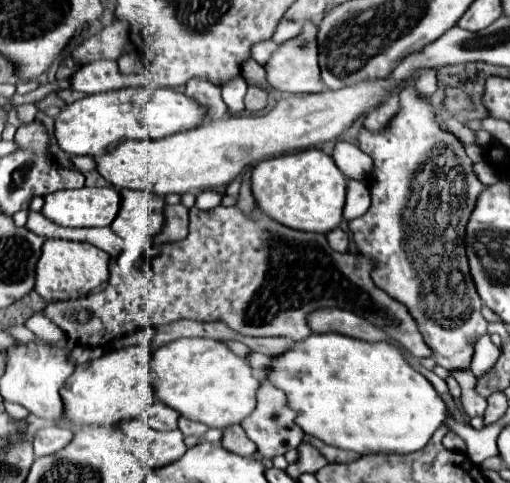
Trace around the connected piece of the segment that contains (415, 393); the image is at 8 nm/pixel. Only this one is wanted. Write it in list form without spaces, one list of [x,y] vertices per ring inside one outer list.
[[[312,333],[312,335],[308,335],[306,339],[292,343],[288,351],[284,351],[284,353],[272,357],[272,359],[270,359],[270,371],[266,373],[266,379],[268,379],[272,385],[276,385],[278,389],[282,389],[282,391],[286,393],[288,407],[290,407],[292,411],[296,411],[296,419],[294,419],[294,421],[296,421],[296,425],[298,425],[304,433],[308,433],[308,435],[312,435],[312,437],[324,441],[326,445],[332,445],[332,447],[338,447],[338,449],[356,451],[356,453],[360,453],[360,455],[366,455],[366,453],[414,453],[414,451],[420,451],[420,449],[430,441],[432,433],[434,433],[442,423],[448,421],[448,417],[446,417],[446,415],[448,415],[446,405],[444,405],[444,401],[440,399],[440,395],[436,393],[436,389],[432,387],[432,383],[430,383],[424,375],[420,375],[418,371],[414,371],[396,347],[392,347],[392,345],[388,345],[388,343],[382,343],[382,341],[380,341],[380,343],[368,343],[368,341],[354,339],[354,337],[348,337],[348,335],[338,335],[338,333]]]

